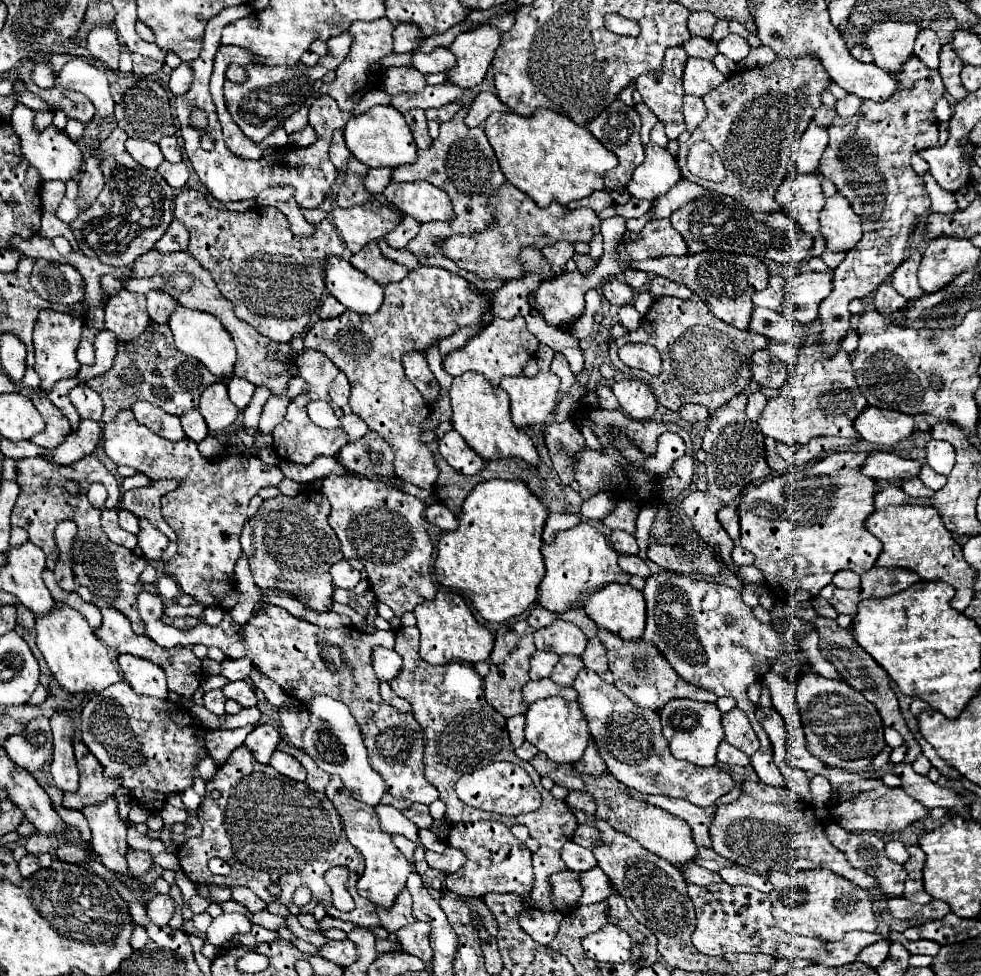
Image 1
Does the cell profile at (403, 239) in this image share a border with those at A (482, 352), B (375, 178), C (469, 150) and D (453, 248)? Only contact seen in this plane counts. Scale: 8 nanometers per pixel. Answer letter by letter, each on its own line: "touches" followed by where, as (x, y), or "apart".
A: apart
B: apart
C: touches (413, 237)
D: apart

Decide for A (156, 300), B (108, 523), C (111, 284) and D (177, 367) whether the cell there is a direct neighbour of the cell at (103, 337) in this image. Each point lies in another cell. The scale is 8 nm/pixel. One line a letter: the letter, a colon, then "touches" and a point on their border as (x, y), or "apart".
A: apart
B: apart
C: apart
D: touches (110, 366)

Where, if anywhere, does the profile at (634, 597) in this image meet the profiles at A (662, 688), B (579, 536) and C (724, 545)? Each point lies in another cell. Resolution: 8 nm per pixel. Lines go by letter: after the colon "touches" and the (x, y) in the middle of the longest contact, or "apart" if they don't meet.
A: touches (618, 635)
B: touches (606, 585)
C: apart

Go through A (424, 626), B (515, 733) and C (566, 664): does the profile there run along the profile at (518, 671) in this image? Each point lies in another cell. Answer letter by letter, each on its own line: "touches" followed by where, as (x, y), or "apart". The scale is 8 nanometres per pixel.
A: touches (492, 648)
B: touches (515, 715)
C: apart

